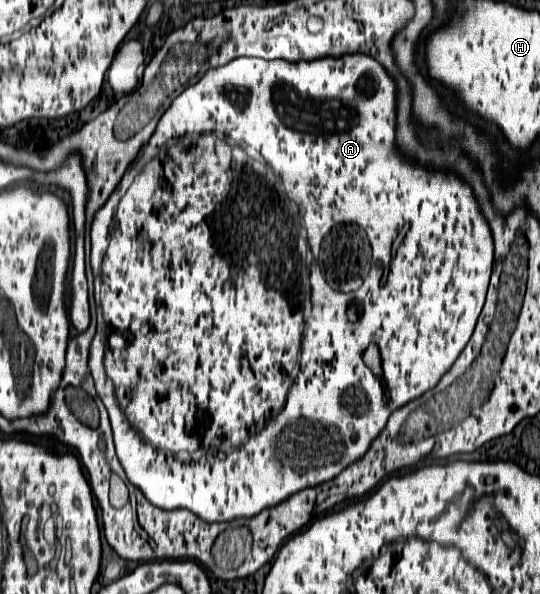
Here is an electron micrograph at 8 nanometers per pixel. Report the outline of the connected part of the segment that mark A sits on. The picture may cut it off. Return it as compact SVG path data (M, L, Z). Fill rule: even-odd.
M345 54L341 58L319 58L319 60L301 60L301 62L287 62L287 60L261 60L261 58L235 58L233 62L225 64L225 66L219 66L219 68L209 68L201 80L193 86L187 86L177 98L173 98L169 110L165 110L165 114L161 116L159 124L157 124L157 130L153 132L153 136L149 138L149 142L141 148L141 154L137 156L137 159L127 169L120 184L110 195L109 200L105 206L101 206L101 210L97 210L95 218L91 226L91 255L90 263L95 279L103 280L101 282L101 288L94 288L94 296L96 301L101 301L101 310L98 310L97 316L97 330L91 346L89 346L89 370L91 370L91 376L95 380L95 386L97 386L97 396L103 398L103 404L109 412L109 418L111 418L111 428L113 428L113 440L115 440L115 450L117 450L117 458L129 478L129 482L139 488L143 492L143 496L157 508L161 510L177 510L177 508L187 508L191 510L193 514L197 514L201 520L205 522L227 522L227 520L235 520L235 518L253 518L257 516L261 510L269 508L269 506L277 506L281 502L285 502L285 498L293 496L297 490L305 490L307 486L319 486L321 482L329 482L329 478L337 478L337 474L341 474L341 470L345 470L347 466L351 466L353 462L357 462L357 458L365 456L365 450L369 450L369 446L373 444L373 438L377 438L377 434L381 434L381 430L385 428L385 422L389 420L389 414L393 414L393 410L399 410L401 406L405 406L407 402L423 396L427 390L435 388L437 382L441 380L441 376L455 364L455 360L459 358L459 354L463 352L463 348L467 346L473 330L475 330L475 324L477 324L477 318L481 314L481 308L483 308L483 302L485 302L485 294L487 294L487 286L489 286L489 276L491 276L491 266L493 266L493 238L491 238L491 230L485 222L485 218L481 216L479 208L477 208L477 200L471 192L471 188L461 182L459 178L451 176L451 174L443 174L443 172L429 172L417 164L409 164L393 146L395 142L395 84L393 80L387 76L387 72L383 70L383 66L373 60L371 56L365 56L365 54ZM409 224L409 234L405 234L401 246L397 248L395 256L393 256L393 244L397 240L397 236L401 234L403 226ZM309 246L311 246L311 252L315 256L315 262L317 266L311 268L311 282L309 282L309 260L307 260L307 254L309 254ZM311 286L313 286L313 312L311 312L311 318L303 320L303 314L305 310L309 310L311 306ZM371 342L377 342L379 348L381 348L381 356L383 356L383 380L389 388L389 398L383 398L383 388L381 388L381 382L375 380L373 372L365 366L363 362L363 352L367 350L367 346ZM297 358L299 358L299 376L297 380L291 378L291 372L295 370L297 366Z

